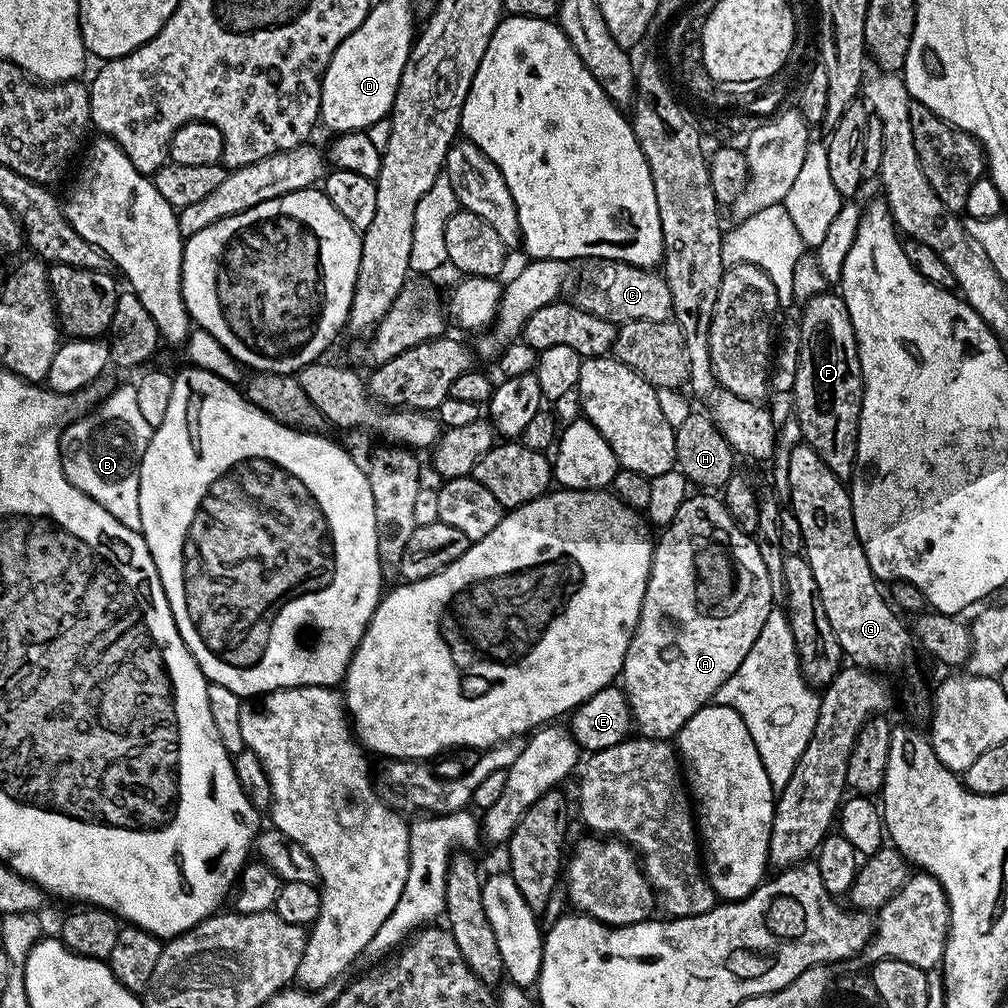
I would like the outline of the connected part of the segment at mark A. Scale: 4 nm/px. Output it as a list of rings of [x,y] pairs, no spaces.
[[[689,495],[682,506],[678,506],[674,522],[659,535],[660,540],[658,536],[652,549],[650,578],[642,598],[640,621],[626,650],[622,687],[632,707],[635,731],[646,740],[671,741],[682,726],[715,697],[726,678],[742,666],[746,654],[750,654],[750,646],[758,642],[762,625],[774,610],[774,597],[770,574],[766,574],[755,539],[730,518],[719,495]]]

